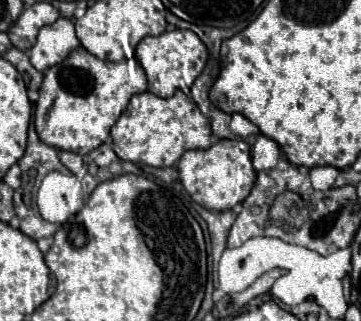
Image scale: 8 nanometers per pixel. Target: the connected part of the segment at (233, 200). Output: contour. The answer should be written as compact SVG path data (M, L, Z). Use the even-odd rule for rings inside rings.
M220 140L208 150L188 150L178 162L180 182L194 202L208 210L230 210L240 204L256 182L256 170L252 168L250 146L244 140Z

